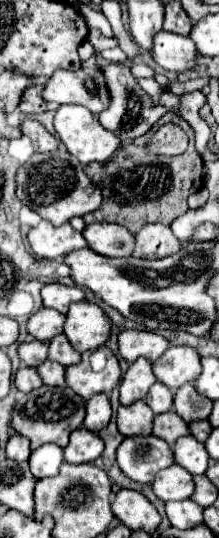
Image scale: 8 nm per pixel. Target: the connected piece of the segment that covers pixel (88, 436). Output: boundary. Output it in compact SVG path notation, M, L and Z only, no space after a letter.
M77 428L77 432L73 432L65 448L65 460L71 464L93 462L103 454L103 448L105 444L97 432L89 432L87 428Z

